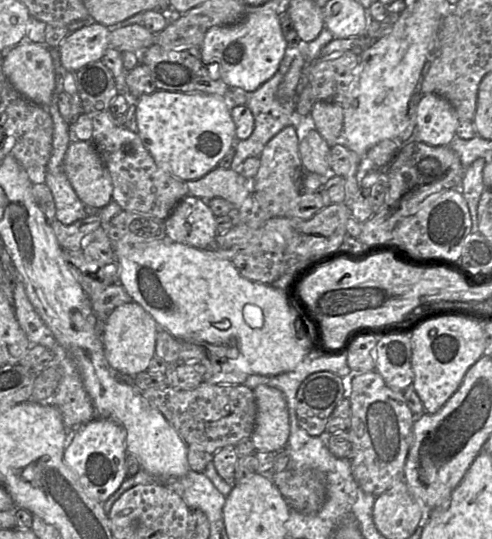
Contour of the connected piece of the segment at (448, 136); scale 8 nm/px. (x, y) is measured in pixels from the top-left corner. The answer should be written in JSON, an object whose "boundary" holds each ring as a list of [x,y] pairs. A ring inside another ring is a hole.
{"boundary":[[[419,94],[417,97],[416,140],[430,146],[449,146],[456,137],[459,119],[452,105],[434,94]]]}

